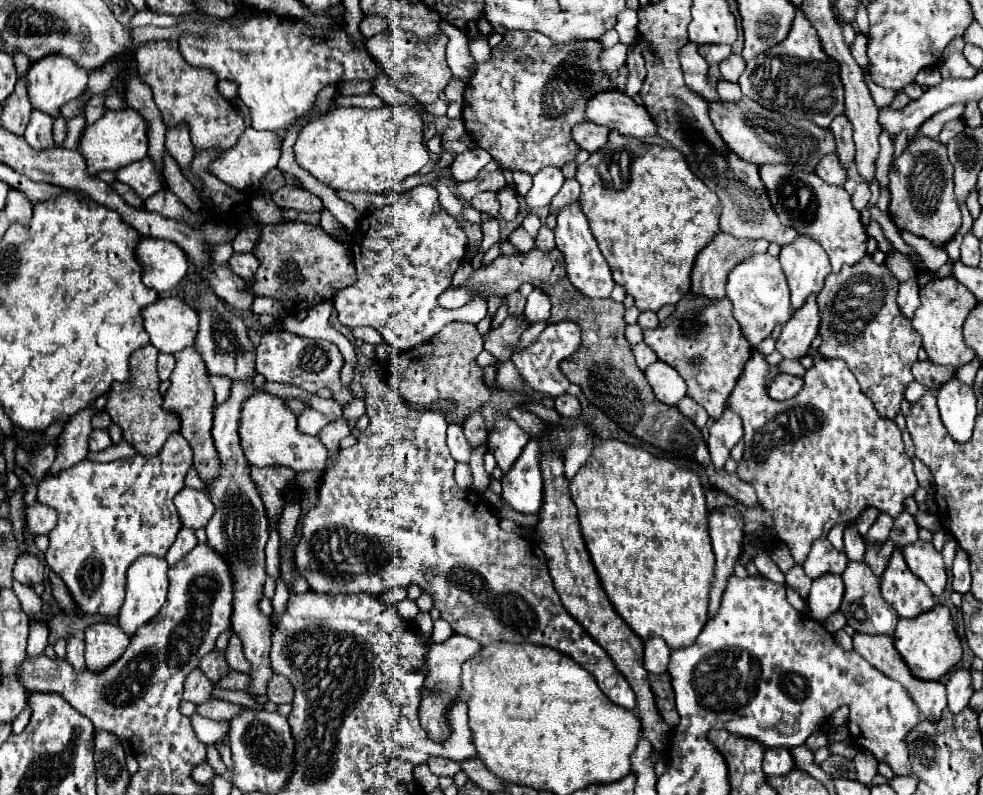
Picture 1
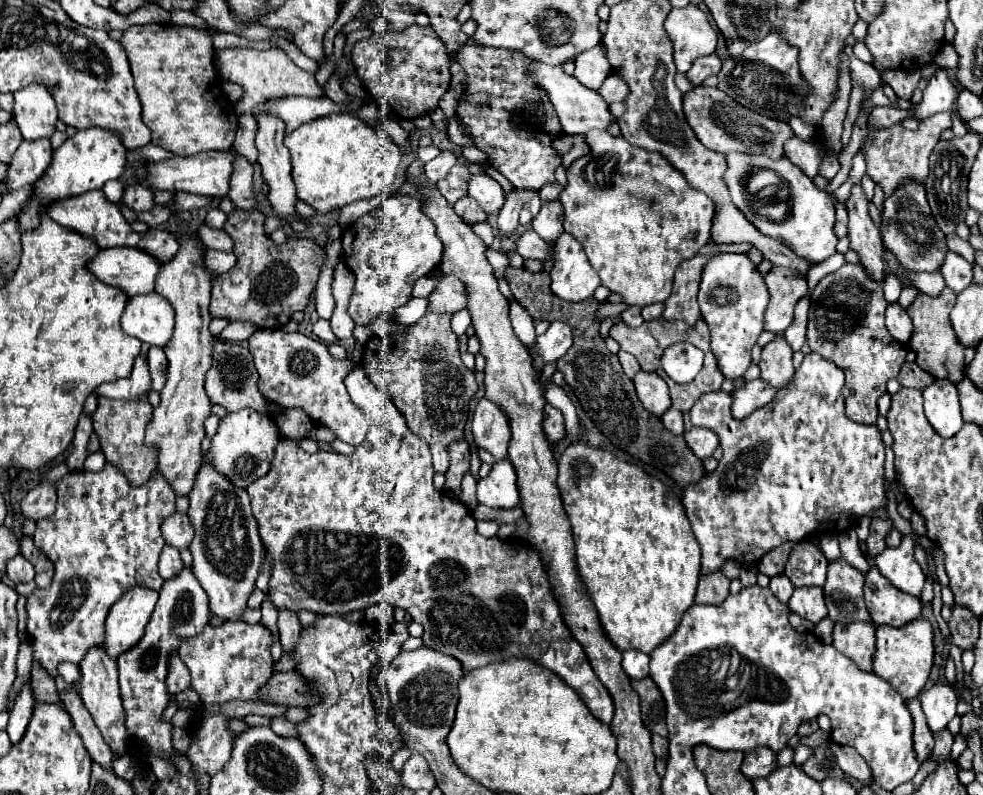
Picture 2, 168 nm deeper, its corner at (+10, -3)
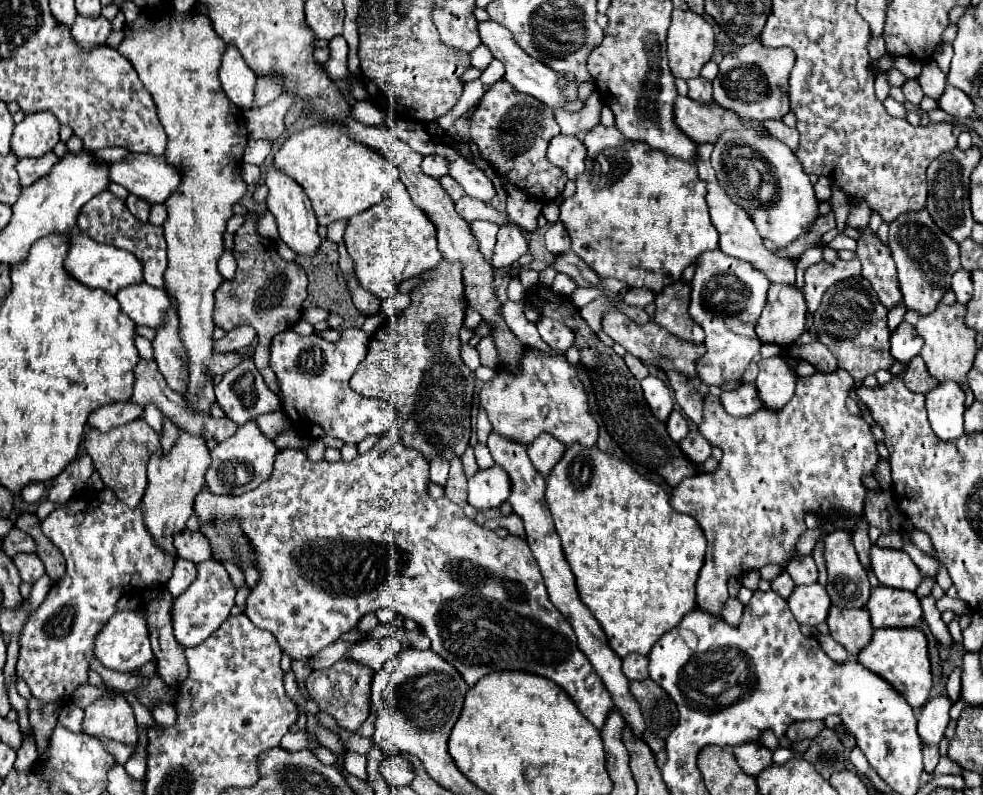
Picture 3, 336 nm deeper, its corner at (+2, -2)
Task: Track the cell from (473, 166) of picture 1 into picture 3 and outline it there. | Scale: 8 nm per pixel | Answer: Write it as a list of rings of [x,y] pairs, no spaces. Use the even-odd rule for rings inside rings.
[[[425,156],[421,168],[425,174],[433,178],[441,178],[449,172],[449,160],[445,156]]]

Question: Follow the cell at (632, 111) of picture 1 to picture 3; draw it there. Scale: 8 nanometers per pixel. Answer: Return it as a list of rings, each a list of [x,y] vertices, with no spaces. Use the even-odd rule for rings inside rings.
[[[493,20],[481,22],[477,30],[479,30],[479,36],[481,36],[481,42],[491,50],[491,54],[493,54],[497,60],[503,62],[503,66],[505,66],[505,78],[507,78],[507,82],[509,82],[511,86],[515,86],[515,90],[525,92],[525,94],[531,94],[531,96],[539,98],[541,102],[545,102],[547,106],[557,108],[557,110],[563,110],[563,108],[569,104],[569,100],[563,98],[563,90],[565,90],[565,88],[559,84],[559,78],[561,78],[561,76],[559,76],[553,68],[549,68],[547,64],[543,64],[543,62],[531,58],[529,54],[525,54],[525,52],[515,44],[515,40],[511,38],[509,30],[505,30],[503,26],[495,24]]]

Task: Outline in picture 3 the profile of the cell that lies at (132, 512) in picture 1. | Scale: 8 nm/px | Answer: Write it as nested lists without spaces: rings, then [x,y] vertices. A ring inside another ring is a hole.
[[[109,488],[77,494],[53,510],[43,520],[41,530],[63,552],[67,572],[51,586],[43,604],[25,622],[17,676],[25,678],[35,698],[43,702],[67,702],[71,692],[87,682],[89,662],[95,658],[95,638],[117,612],[117,602],[129,592],[167,584],[175,558],[165,554],[147,530],[143,506],[125,506]]]

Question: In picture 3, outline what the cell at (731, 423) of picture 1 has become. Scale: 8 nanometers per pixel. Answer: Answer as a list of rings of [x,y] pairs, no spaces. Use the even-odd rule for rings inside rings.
[[[689,432],[681,442],[679,442],[681,450],[693,458],[695,464],[703,464],[709,456],[711,456],[711,442],[705,440],[699,432]]]

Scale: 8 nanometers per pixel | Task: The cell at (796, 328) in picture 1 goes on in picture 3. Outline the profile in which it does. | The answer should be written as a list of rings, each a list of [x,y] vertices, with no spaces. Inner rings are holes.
[[[783,354],[759,360],[759,376],[755,380],[755,386],[759,390],[761,402],[767,408],[771,410],[783,408],[795,394],[795,384],[797,374]]]

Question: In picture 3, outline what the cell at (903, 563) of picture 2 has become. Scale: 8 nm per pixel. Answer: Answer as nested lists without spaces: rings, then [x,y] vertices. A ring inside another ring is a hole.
[[[871,546],[871,566],[881,584],[915,592],[923,576],[915,562],[903,550]]]

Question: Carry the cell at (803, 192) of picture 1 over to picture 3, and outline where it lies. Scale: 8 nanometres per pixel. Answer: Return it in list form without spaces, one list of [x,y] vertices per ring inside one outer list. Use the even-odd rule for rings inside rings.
[[[727,130],[713,148],[711,164],[729,198],[751,216],[765,240],[789,246],[817,222],[821,202],[815,196],[813,184],[793,150],[777,138],[763,138],[753,130]]]

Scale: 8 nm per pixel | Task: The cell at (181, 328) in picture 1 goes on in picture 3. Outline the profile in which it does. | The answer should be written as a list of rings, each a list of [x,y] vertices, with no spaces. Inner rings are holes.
[[[135,284],[119,290],[115,296],[121,310],[137,324],[159,330],[165,324],[165,314],[171,308],[171,300],[163,288],[153,288],[149,284]]]

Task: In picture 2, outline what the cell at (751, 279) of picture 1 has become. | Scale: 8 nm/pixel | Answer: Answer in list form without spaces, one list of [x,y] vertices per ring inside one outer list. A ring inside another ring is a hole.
[[[725,253],[709,259],[699,283],[699,309],[709,325],[711,351],[725,379],[739,379],[751,365],[751,349],[763,331],[763,315],[769,303],[763,275],[747,255]]]

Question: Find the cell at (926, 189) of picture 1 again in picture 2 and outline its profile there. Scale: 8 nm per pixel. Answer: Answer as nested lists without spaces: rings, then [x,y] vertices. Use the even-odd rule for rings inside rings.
[[[909,181],[901,185],[895,195],[891,195],[885,201],[883,207],[883,223],[881,223],[881,239],[887,251],[891,251],[899,263],[899,269],[895,271],[895,277],[901,281],[903,287],[909,287],[909,273],[931,273],[937,271],[943,265],[943,259],[947,255],[947,241],[943,231],[937,227],[929,203],[925,199],[925,187],[923,183]]]

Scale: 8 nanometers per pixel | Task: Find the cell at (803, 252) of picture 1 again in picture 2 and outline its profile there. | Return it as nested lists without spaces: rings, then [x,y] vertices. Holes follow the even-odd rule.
[[[777,271],[767,273],[765,281],[771,293],[771,303],[767,305],[763,329],[783,335],[783,331],[793,323],[793,309],[797,301],[807,293],[807,281],[799,275],[783,275]]]

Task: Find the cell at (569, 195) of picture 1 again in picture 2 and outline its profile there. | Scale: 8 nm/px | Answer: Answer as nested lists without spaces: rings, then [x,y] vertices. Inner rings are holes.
[[[559,201],[543,203],[539,215],[533,219],[531,225],[543,241],[553,243],[563,233],[563,207],[561,207],[561,203]]]

